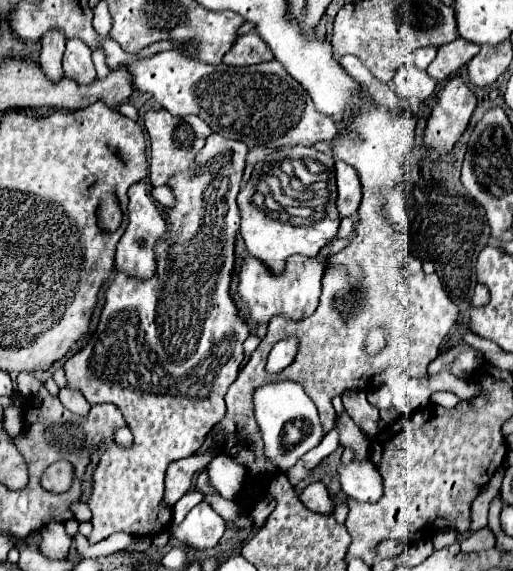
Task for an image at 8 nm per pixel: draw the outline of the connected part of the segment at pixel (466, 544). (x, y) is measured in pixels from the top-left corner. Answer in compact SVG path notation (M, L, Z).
M486 526L486 528L470 534L468 538L464 538L460 542L460 548L462 548L464 554L472 554L472 552L480 552L480 550L494 548L494 542L496 542L496 538L494 538L492 530Z

